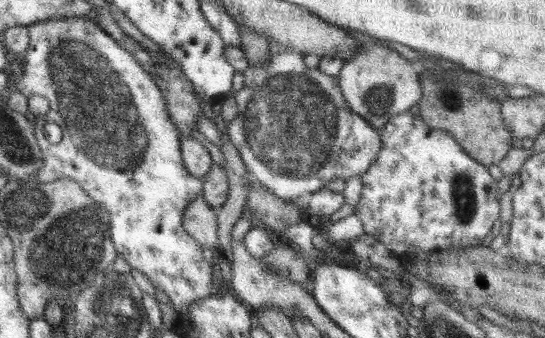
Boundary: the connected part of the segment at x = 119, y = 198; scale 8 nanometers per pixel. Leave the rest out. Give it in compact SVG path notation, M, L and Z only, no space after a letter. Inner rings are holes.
M83 16L72 18L49 18L42 22L32 23L26 26L28 29L29 44L26 53L22 56L23 75L17 83L17 89L23 95L30 98L33 95L40 95L46 97L49 101L49 112L45 117L32 118L34 124L34 136L36 137L41 155L43 156L42 166L35 175L35 179L39 182L49 183L61 178L69 178L81 185L81 189L89 194L96 203L103 204L110 213L110 236L114 243L116 252L119 257L123 257L127 263L132 267L134 274L145 279L149 279L151 284L156 288L163 290L163 293L170 299L170 303L179 311L188 311L189 306L199 299L205 299L211 294L215 293L211 281L212 267L210 263L205 260L202 254L201 244L191 237L183 227L182 217L183 210L186 205L193 201L197 196L201 196L203 191L203 179L191 175L183 165L183 158L181 155L181 144L179 129L173 123L172 117L168 112L168 105L164 93L158 88L156 81L151 77L136 61L129 52L107 35L95 22L88 20ZM47 123L56 123L61 127L63 133L59 143L50 143L45 138L43 127Z

